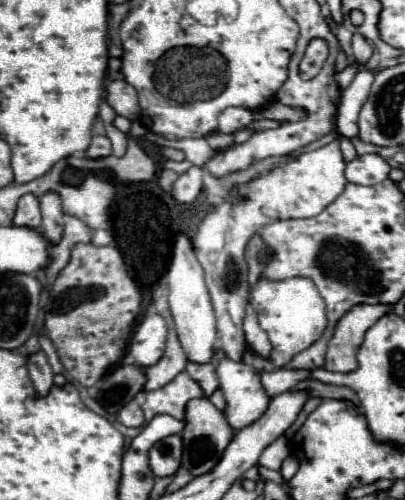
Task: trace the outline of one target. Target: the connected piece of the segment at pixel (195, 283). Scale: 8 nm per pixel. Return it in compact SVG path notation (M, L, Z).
M177 234L175 248L173 248L173 260L167 270L169 278L169 308L175 320L175 328L181 340L181 346L185 354L195 362L209 362L215 350L217 342L217 328L215 328L215 314L211 306L211 298L207 294L205 278L203 278L203 266L199 266L199 260L195 258L193 242L187 234Z

